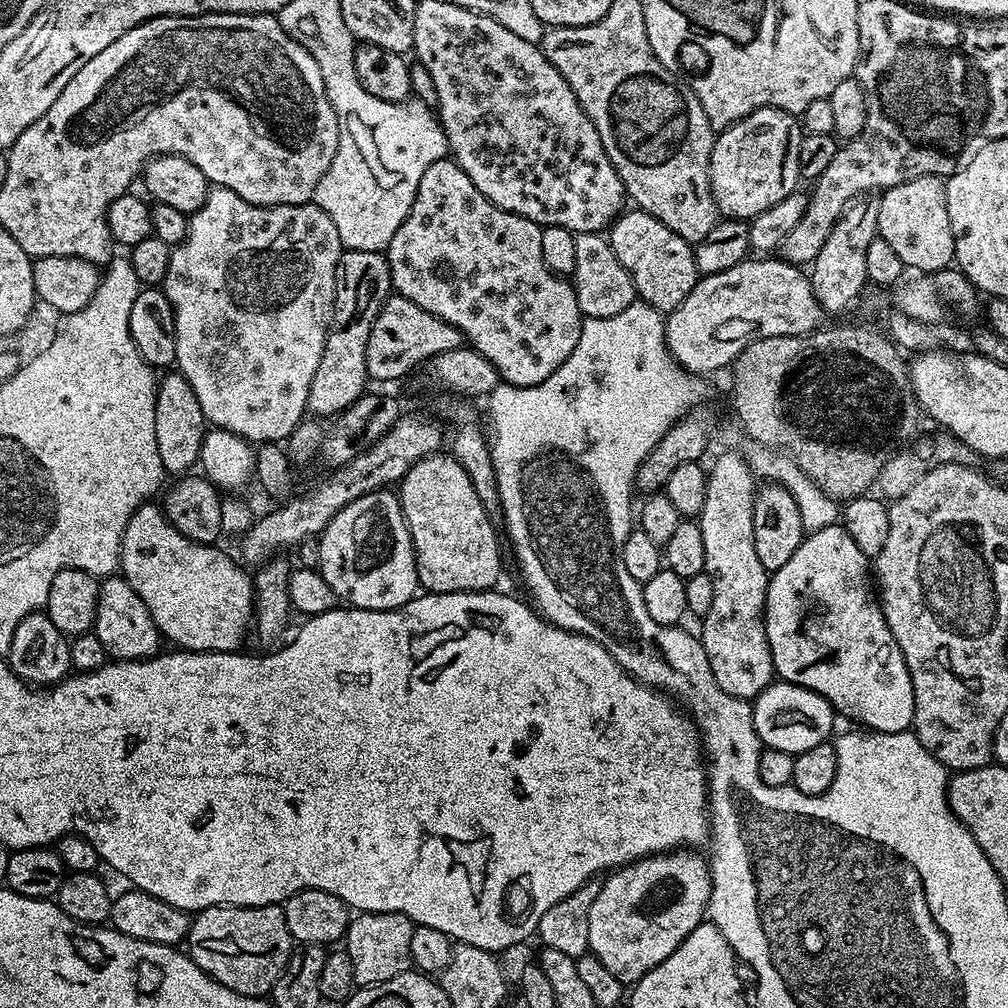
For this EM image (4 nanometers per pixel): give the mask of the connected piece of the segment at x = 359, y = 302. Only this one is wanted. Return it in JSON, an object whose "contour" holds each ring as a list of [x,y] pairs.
{"contour":[[[348,249],[341,253],[335,274],[331,324],[322,359],[318,362],[307,396],[308,412],[311,415],[335,417],[363,395],[364,386],[368,383],[366,348],[369,346],[370,330],[391,290],[388,259],[383,253]]]}

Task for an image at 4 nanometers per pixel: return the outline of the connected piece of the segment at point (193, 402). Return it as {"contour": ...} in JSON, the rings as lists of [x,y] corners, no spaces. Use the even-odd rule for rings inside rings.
{"contour":[[[179,371],[165,373],[157,383],[155,402],[155,437],[165,473],[180,476],[189,473],[199,463],[207,428],[208,423],[194,395],[193,387]]]}

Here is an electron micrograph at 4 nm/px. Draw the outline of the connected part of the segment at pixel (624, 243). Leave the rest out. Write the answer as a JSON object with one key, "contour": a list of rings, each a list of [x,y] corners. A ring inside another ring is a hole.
{"contour":[[[625,210],[612,222],[606,232],[614,258],[622,262],[626,274],[636,287],[637,297],[660,313],[672,312],[694,290],[698,273],[693,245],[687,244],[670,226],[662,226],[649,212]],[[632,211],[632,212],[631,212]]]}

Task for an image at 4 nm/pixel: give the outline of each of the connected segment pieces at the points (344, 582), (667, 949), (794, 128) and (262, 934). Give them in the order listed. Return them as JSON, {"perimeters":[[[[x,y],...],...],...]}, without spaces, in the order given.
{"perimeters":[[[[388,488],[354,498],[320,533],[320,577],[345,605],[362,610],[394,610],[418,594],[420,579],[412,535],[399,495]]],[[[677,850],[661,852],[659,856],[644,856],[640,860],[635,860],[633,864],[626,864],[622,868],[615,869],[607,877],[609,880],[605,879],[601,883],[598,898],[594,898],[594,906],[590,906],[590,942],[588,946],[591,955],[596,956],[598,962],[602,962],[602,966],[606,966],[606,970],[610,970],[610,974],[614,974],[614,978],[618,978],[625,986],[635,985],[636,981],[641,980],[650,970],[654,970],[659,964],[666,962],[666,958],[670,958],[670,954],[674,954],[674,950],[678,950],[678,946],[682,946],[684,939],[705,919],[712,889],[712,874],[709,861],[705,857],[703,860],[699,856],[700,854],[696,850]]],[[[758,108],[737,124],[723,129],[712,141],[710,154],[710,190],[716,203],[717,213],[730,220],[751,221],[753,216],[762,214],[762,210],[770,210],[774,202],[782,202],[791,192],[797,191],[801,183],[798,174],[798,146],[802,135],[801,125],[791,112],[783,112],[777,108]]],[[[267,904],[257,908],[234,908],[221,906],[219,908],[204,908],[191,917],[188,926],[186,951],[198,967],[207,976],[214,977],[222,986],[234,990],[243,996],[267,997],[280,972],[286,966],[294,951],[294,941],[286,926],[286,914],[279,904]]]]}

